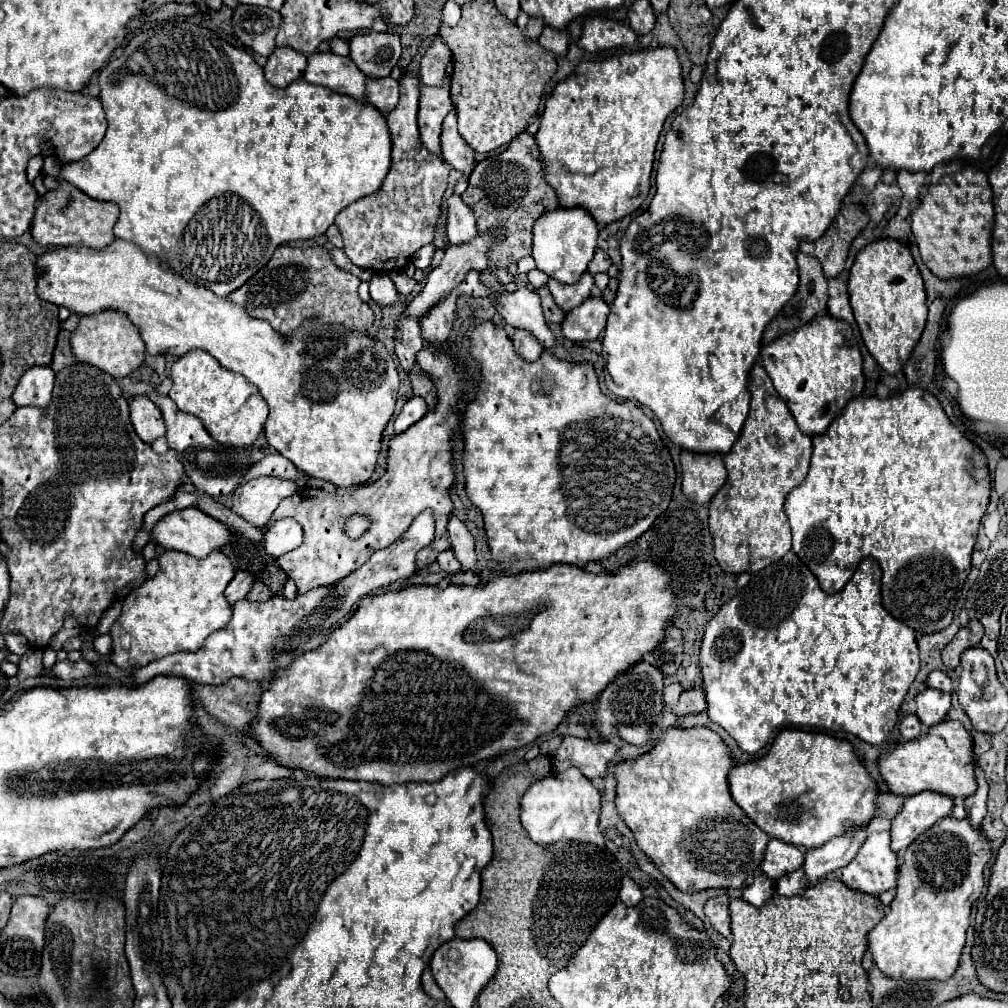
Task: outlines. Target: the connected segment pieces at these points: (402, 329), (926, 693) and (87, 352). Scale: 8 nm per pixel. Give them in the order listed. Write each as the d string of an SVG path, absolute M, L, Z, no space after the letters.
M400 316L400 320L396 322L394 344L396 344L396 356L398 356L398 360L400 360L400 366L402 366L406 372L410 372L412 366L416 364L416 354L418 354L418 352L422 350L422 346L424 346L418 320Z
M926 688L916 696L916 716L924 726L940 724L950 710L950 694L934 688Z
M104 310L92 316L80 316L76 330L70 334L70 346L78 362L96 366L106 374L112 374L112 378L116 380L128 376L134 368L138 368L146 352L144 340L136 332L134 324L128 320L128 316L120 310Z

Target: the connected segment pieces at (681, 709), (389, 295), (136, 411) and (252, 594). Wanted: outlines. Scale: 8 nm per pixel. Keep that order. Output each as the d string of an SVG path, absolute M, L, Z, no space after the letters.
M686 690L686 692L682 692L676 706L674 706L674 714L678 718L684 718L688 714L700 714L704 710L706 710L706 700L704 700L702 690Z
M374 274L370 280L370 296L378 306L388 306L398 300L398 290L388 274Z
M136 396L130 400L130 420L136 434L146 442L154 442L158 436L164 436L166 426L160 410L156 410L154 402L144 396Z
M254 582L252 590L248 592L248 600L250 600L250 602L264 602L264 600L268 600L268 598L272 598L270 588L268 588L266 584L262 584L262 582Z

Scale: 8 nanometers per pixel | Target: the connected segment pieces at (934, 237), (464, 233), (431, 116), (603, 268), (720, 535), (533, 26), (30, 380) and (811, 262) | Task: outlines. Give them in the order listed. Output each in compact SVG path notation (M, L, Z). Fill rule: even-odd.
M962 170L954 176L940 178L938 184L930 186L926 198L920 202L920 206L912 214L912 232L916 236L922 262L940 280L972 276L992 264L992 224L994 224L992 188L990 188L988 176L980 170Z
M450 196L446 200L446 212L448 212L448 230L446 230L446 236L448 236L448 242L452 246L468 244L468 242L472 242L472 238L478 236L474 214L460 200L460 196Z
M420 86L420 110L418 110L418 128L422 144L434 152L440 154L440 130L442 120L452 110L450 92L436 86Z
M596 250L596 254L594 254L594 262L588 266L588 272L594 276L594 274L598 274L598 272L608 272L608 268L612 266L612 260L610 260L610 256L604 252L604 250Z
M754 364L750 370L750 412L744 422L742 434L732 446L732 450L724 456L724 464L728 470L726 484L718 490L718 494L710 502L710 534L714 538L714 554L720 562L720 568L726 574L754 574L764 566L778 562L786 552L792 550L790 542L790 524L784 512L784 502L790 490L800 486L808 476L810 454L812 454L812 438L802 434L794 422L784 400L772 386L766 370L760 364Z
M520 12L516 24L522 30L526 40L538 40L538 36L542 34L542 28L544 28L544 22L540 18L530 18L524 12Z
M50 366L30 368L18 382L14 390L16 406L36 406L40 410L48 408L52 386L56 382L56 372Z
M798 252L798 268L800 268L798 290L794 298L764 330L762 342L772 342L772 338L780 338L780 334L788 334L788 330L798 330L800 326L804 326L804 322L812 322L816 314L826 314L828 284L822 274L820 262L812 256Z

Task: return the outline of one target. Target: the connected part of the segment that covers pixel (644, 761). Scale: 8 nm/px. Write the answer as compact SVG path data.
M668 728L660 734L658 744L644 756L616 766L618 792L616 808L626 826L634 832L638 846L658 866L658 870L682 892L700 892L706 888L746 888L748 878L760 872L764 850L770 838L744 814L730 798L728 774L734 766L730 748L710 728Z

